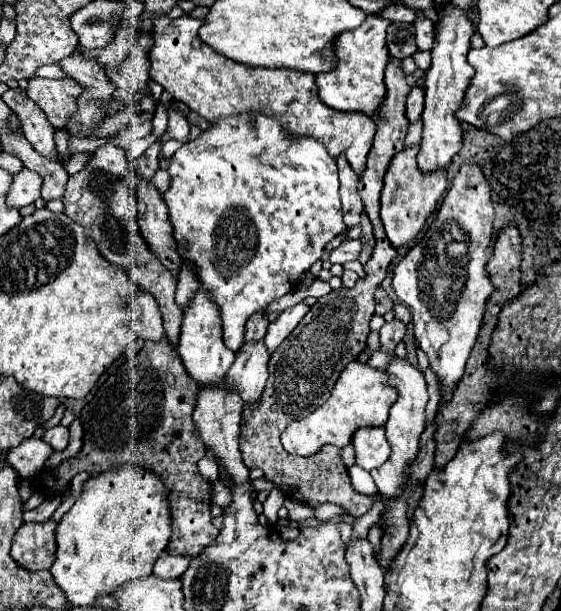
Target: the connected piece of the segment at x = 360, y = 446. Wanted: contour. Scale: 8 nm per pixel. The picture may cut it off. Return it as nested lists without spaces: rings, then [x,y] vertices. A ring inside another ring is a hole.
[[[383,427],[359,429],[353,437],[353,447],[357,453],[357,465],[365,471],[381,467],[391,455]]]

